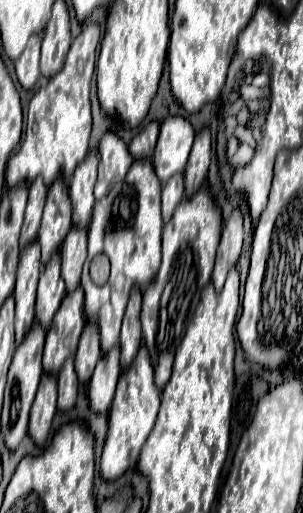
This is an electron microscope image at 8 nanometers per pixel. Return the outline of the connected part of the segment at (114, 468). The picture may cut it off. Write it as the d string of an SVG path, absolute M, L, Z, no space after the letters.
M142 346L140 354L136 356L136 362L132 362L132 366L120 376L112 408L108 412L108 434L100 460L100 474L106 482L118 480L128 468L136 466L140 448L154 428L158 408L160 408L160 392L154 386L154 366L146 346Z

